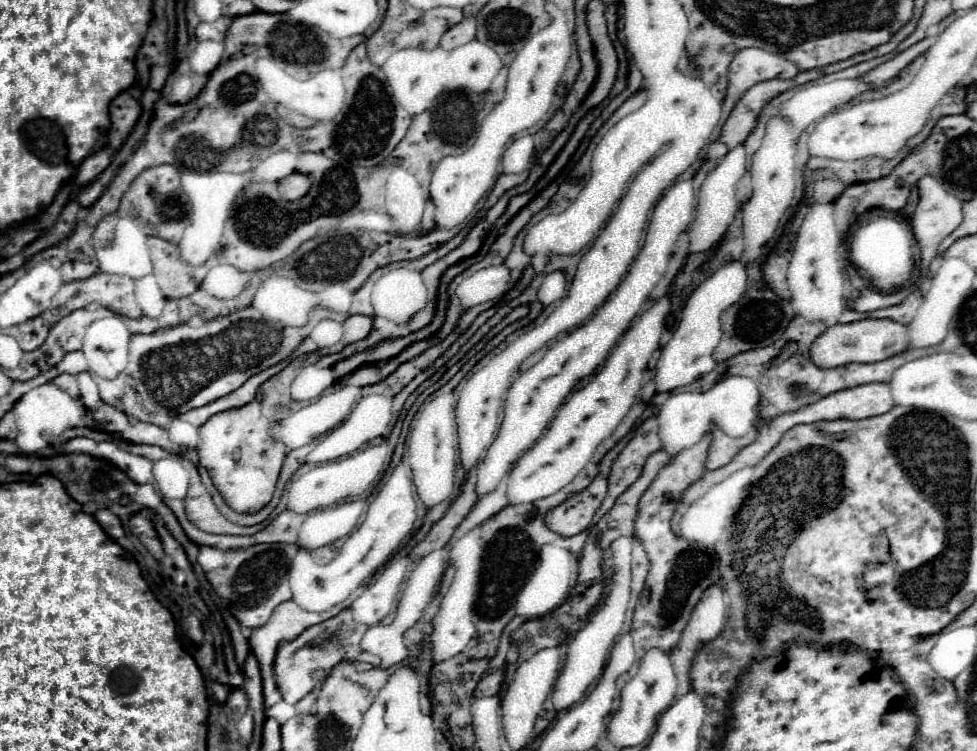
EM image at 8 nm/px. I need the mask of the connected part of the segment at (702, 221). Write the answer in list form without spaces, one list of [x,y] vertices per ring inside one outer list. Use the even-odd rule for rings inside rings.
[[[736,146],[732,148],[726,158],[718,164],[716,170],[712,170],[702,188],[700,188],[700,196],[698,196],[698,210],[696,210],[696,220],[688,232],[690,236],[690,252],[698,254],[698,252],[708,252],[712,246],[716,246],[728,232],[730,224],[734,222],[736,210],[738,210],[738,200],[736,200],[736,184],[738,180],[746,174],[746,152],[744,146]]]

